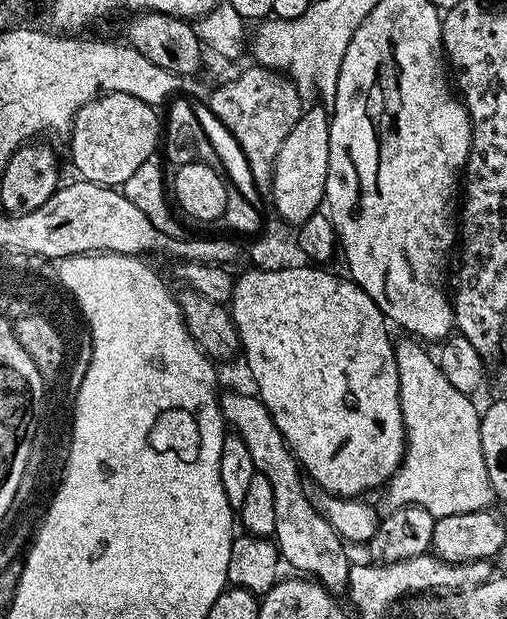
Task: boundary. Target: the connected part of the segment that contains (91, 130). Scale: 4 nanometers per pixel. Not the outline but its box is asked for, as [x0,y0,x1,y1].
[68,92,160,186]

